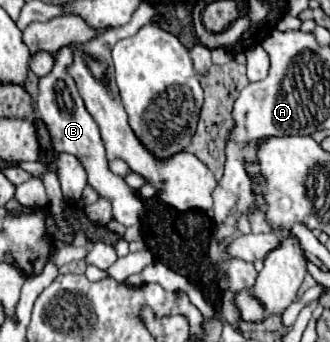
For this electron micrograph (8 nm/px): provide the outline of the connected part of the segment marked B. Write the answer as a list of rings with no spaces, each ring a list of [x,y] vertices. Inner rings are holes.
[[[62,47],[54,53],[54,69],[50,75],[40,79],[40,93],[36,99],[36,107],[40,113],[40,119],[44,121],[44,125],[48,127],[50,139],[52,139],[52,147],[54,151],[62,151],[62,153],[70,153],[74,155],[86,169],[88,175],[88,185],[104,199],[108,199],[112,203],[112,213],[114,219],[126,227],[130,225],[138,225],[140,215],[142,215],[142,199],[138,199],[138,193],[134,189],[128,187],[128,183],[110,171],[108,167],[108,159],[106,159],[106,151],[104,151],[104,143],[102,137],[98,133],[98,125],[96,121],[90,117],[90,113],[84,107],[84,101],[76,89],[74,79],[70,79],[70,75],[66,75],[66,67],[72,63],[72,51],[68,47]]]

